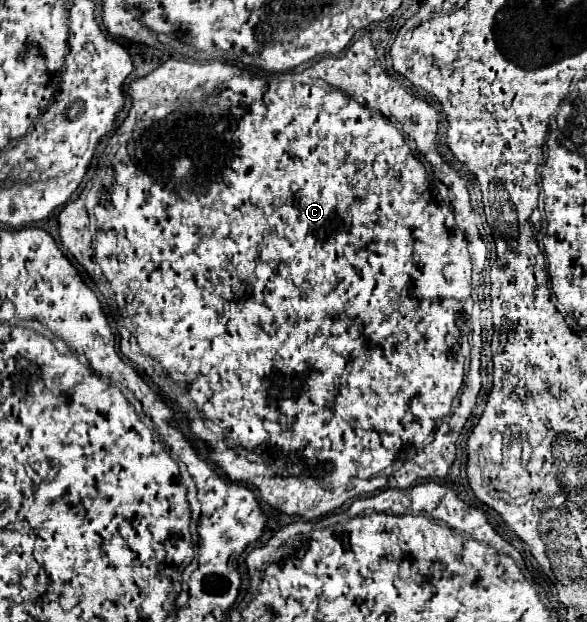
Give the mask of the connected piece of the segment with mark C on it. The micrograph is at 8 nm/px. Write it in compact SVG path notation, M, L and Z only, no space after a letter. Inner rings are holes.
M368 36L358 38L354 44L362 44L362 54L346 54L352 50L350 46L342 54L322 58L299 74L271 73L269 77L268 74L260 73L251 76L248 68L217 60L164 62L148 76L138 78L130 84L132 108L128 118L116 132L122 134L118 136L120 144L114 145L116 148L112 146L112 154L110 150L106 150L106 158L100 162L96 174L96 184L100 184L98 198L108 198L106 202L100 202L94 210L96 230L88 230L88 212L84 208L89 187L86 187L76 202L66 204L58 218L62 246L66 246L86 270L96 268L92 270L90 278L96 282L98 290L104 296L104 310L110 324L118 324L118 332L128 330L142 348L142 352L146 352L156 362L156 366L150 358L144 358L144 354L140 354L140 348L136 344L128 340L122 340L120 344L122 354L136 366L144 368L150 378L160 374L160 378L164 378L164 382L168 382L168 386L172 386L172 390L176 390L180 398L184 398L186 390L196 406L204 412L206 420L216 430L222 430L224 438L214 438L214 432L196 434L206 444L210 444L210 458L224 468L230 480L254 484L262 500L266 500L270 506L288 515L302 516L306 520L326 516L340 508L340 502L360 498L360 494L372 494L382 488L408 490L418 480L432 476L444 478L456 458L456 440L476 404L480 382L480 396L490 392L493 379L491 370L488 369L493 368L493 362L494 368L508 366L506 374L510 374L512 370L512 380L526 378L526 382L544 382L544 374L548 374L548 370L552 370L554 366L540 366L544 358L536 358L536 354L540 354L540 350L560 350L552 342L552 334L564 328L564 320L558 318L560 314L550 300L548 272L532 272L532 276L528 276L526 280L514 280L514 276L500 274L496 276L496 280L492 280L490 286L491 266L498 256L496 248L510 248L510 234L504 234L504 238L494 238L494 219L490 225L488 220L479 218L485 217L479 184L468 166L464 166L464 162L460 162L448 148L446 114L442 112L442 108L410 93L410 89L404 85L406 81L400 85L400 75L393 70L391 62L383 63L378 60L372 40ZM380 180L384 180L384 198L380 198ZM248 470L276 470L276 474L296 474L296 478L264 478L264 474L260 474L260 478L252 478L252 482L248 482ZM304 482L314 482L316 490L304 490Z

